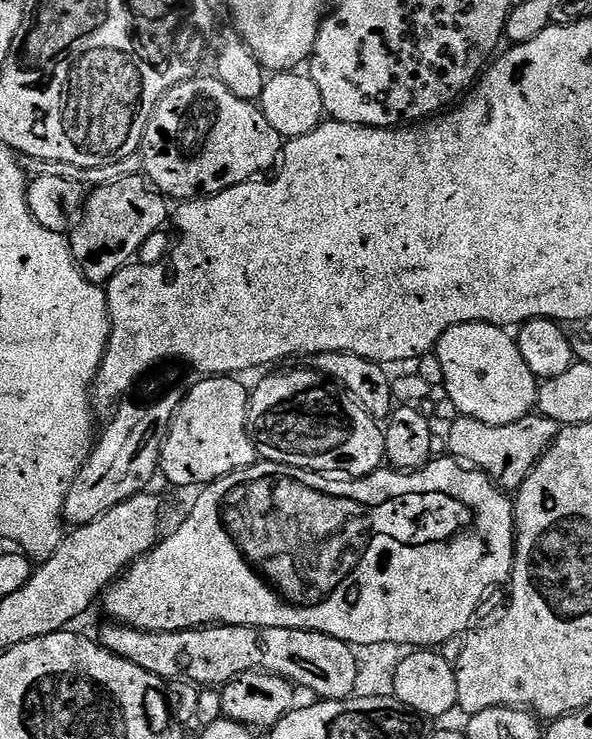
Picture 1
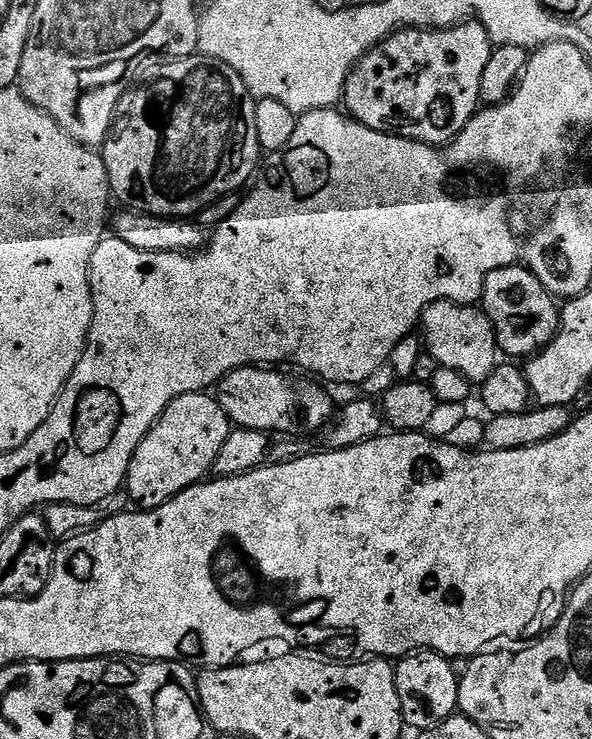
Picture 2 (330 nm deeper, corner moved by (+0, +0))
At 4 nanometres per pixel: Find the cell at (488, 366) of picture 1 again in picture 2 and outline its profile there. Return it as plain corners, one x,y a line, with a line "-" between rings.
455,300
434,302
422,317
422,340
440,367
458,370
458,374
473,382
484,381
498,363
494,326
483,310
470,304
458,304

